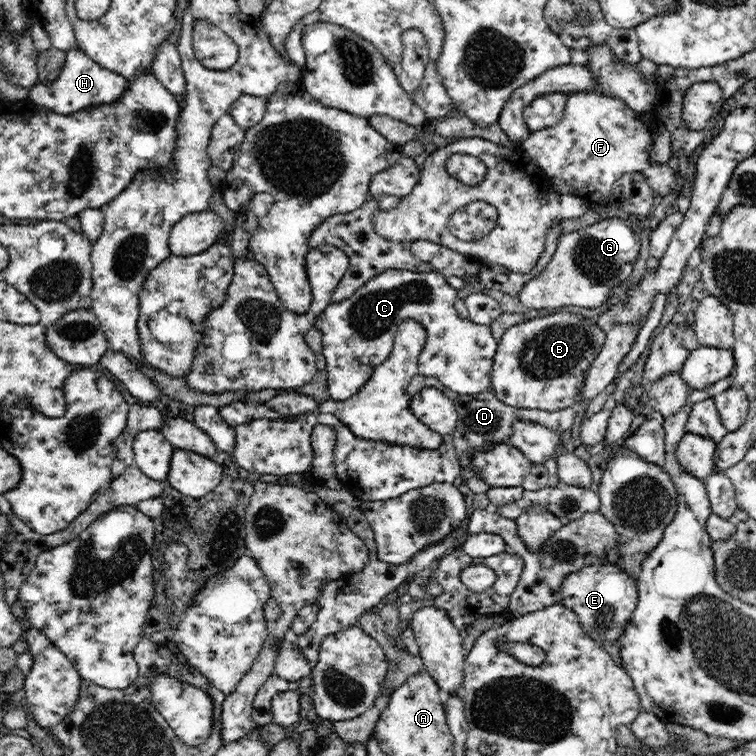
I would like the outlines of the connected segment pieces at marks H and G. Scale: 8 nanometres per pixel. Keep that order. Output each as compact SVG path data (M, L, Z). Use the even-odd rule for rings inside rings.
M78 48L67 52L65 66L57 80L47 85L38 82L28 90L27 97L38 107L46 108L62 116L81 113L94 106L110 105L130 86L130 80L113 71L106 70Z
M622 215L601 220L570 233L562 234L550 262L539 268L517 294L524 306L561 308L582 306L598 308L606 304L610 290L628 279L640 252L640 229Z

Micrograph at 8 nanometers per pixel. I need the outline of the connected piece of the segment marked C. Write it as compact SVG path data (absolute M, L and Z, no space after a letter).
M386 270L373 276L350 298L329 303L317 316L313 328L322 335L321 353L326 359L328 392L332 400L352 398L368 382L374 368L390 356L398 326L410 320L416 320L427 332L419 357L422 376L432 376L458 394L490 390L493 356L499 342L492 337L490 326L475 324L458 315L456 289L448 285L447 277L436 270Z

